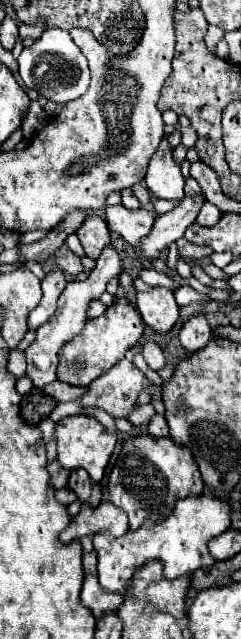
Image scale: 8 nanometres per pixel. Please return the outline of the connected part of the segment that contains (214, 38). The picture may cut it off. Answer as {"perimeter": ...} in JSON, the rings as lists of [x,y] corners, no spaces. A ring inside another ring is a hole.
{"perimeter":[[[209,26],[209,28],[207,28],[207,32],[205,32],[205,44],[207,44],[208,48],[211,48],[213,54],[216,54],[217,42],[223,38],[223,34],[225,34],[225,32],[223,32],[221,28],[217,28],[217,26]]]}

